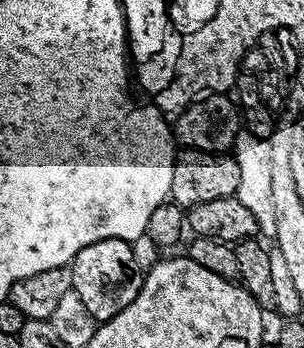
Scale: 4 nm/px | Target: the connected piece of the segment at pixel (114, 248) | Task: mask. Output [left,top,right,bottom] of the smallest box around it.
[71,238,145,324]

